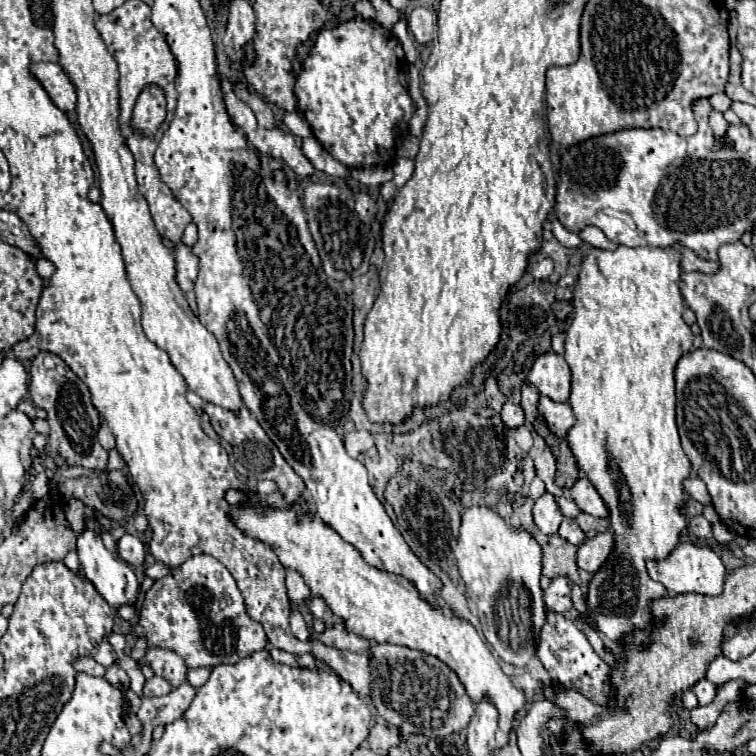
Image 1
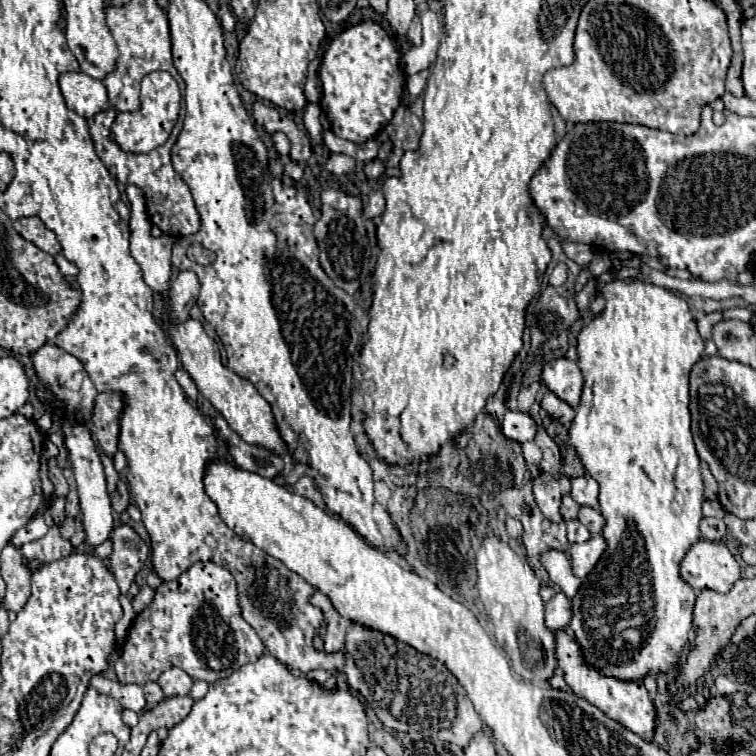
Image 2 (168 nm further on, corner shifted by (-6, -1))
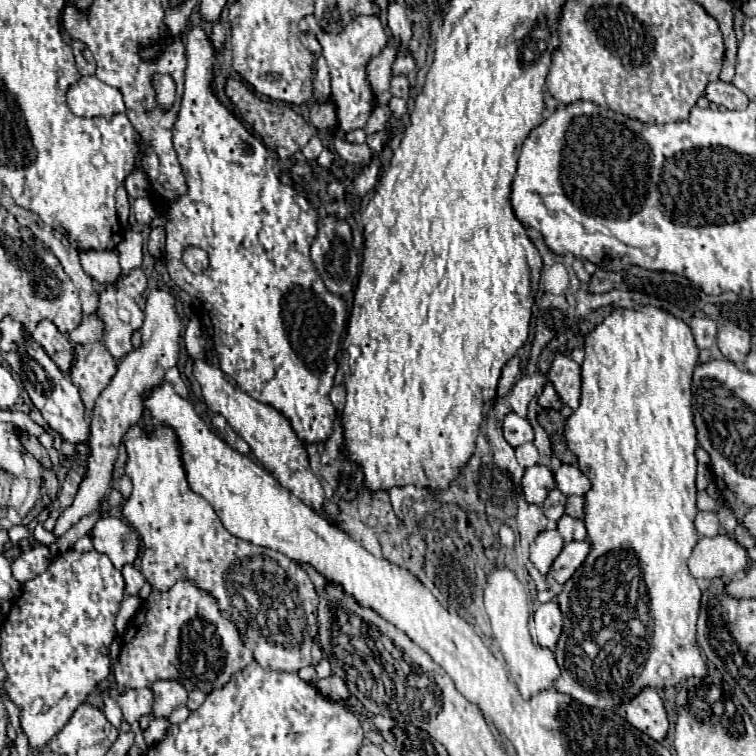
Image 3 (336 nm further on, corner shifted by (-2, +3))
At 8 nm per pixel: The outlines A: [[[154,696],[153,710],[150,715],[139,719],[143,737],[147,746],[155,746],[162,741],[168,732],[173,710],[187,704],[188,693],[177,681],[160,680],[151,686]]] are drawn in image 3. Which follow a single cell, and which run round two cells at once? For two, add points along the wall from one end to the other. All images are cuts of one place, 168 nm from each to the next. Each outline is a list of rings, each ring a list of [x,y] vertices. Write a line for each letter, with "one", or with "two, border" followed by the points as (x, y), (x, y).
A: two, border (168, 719), (165, 717), (154, 717), (144, 729)

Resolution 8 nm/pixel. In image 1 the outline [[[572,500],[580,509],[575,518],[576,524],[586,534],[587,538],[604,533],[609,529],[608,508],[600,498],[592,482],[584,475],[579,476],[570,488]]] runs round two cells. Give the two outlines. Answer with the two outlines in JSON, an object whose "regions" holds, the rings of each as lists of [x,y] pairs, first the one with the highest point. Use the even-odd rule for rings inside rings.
{"regions":[[[[584,475],[579,476],[576,483],[573,483],[570,493],[572,493],[572,500],[579,507],[580,512],[588,513],[588,515],[593,515],[596,518],[609,517],[604,500],[600,498],[592,482]]],[[[584,512],[578,514],[575,521],[576,524],[580,526],[580,529],[582,529],[584,534],[586,534],[587,538],[592,538],[609,529],[608,518],[596,518],[593,517],[593,515],[588,515],[588,513]]]]}

